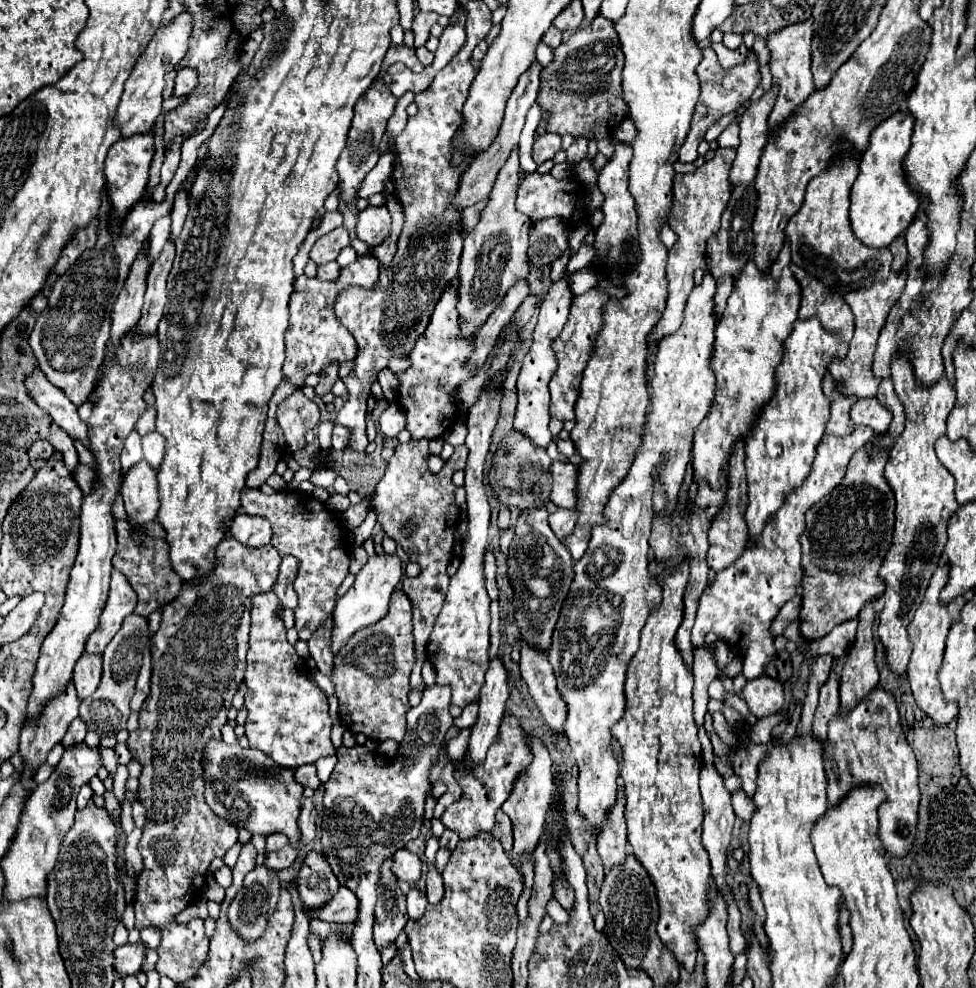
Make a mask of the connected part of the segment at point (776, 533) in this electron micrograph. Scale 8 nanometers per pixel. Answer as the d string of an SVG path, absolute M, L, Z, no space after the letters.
M857 425L851 435L837 437L825 435L817 445L817 455L811 465L811 473L795 491L785 497L785 503L775 515L771 515L759 537L747 539L743 555L729 567L715 573L715 579L709 581L707 589L699 599L697 619L691 633L691 643L695 648L705 645L708 632L717 633L729 645L735 645L743 661L743 675L753 679L763 675L763 667L773 659L773 635L769 631L771 621L779 609L795 595L795 587L801 585L803 567L801 567L801 545L799 537L805 525L807 509L835 489L841 483L847 463L857 449L861 449L873 437L873 429Z

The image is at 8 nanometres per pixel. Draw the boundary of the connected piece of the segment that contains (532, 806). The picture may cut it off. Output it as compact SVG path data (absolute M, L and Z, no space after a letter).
M527 733L527 747L533 753L533 761L529 763L529 767L525 771L519 773L519 777L515 779L515 787L509 795L509 799L503 803L503 811L509 815L509 819L513 821L513 831L515 831L515 845L511 855L519 857L519 855L529 855L535 849L535 843L541 839L543 835L543 825L545 825L545 817L551 805L551 797L555 793L555 781L553 781L553 771L551 771L551 757L549 751L545 747L545 743L537 737L533 737L531 733Z

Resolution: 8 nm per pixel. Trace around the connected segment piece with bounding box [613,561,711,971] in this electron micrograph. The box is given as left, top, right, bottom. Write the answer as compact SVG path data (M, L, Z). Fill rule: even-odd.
M683 561L671 575L663 579L663 599L647 617L647 623L641 631L641 647L629 663L627 681L625 681L625 697L627 707L623 721L615 725L613 737L623 747L623 763L621 763L621 779L627 793L627 831L631 851L643 861L647 873L655 881L657 899L659 899L659 921L657 933L661 941L675 953L679 965L687 971L695 967L697 957L697 939L693 935L693 927L699 925L709 915L707 891L711 885L711 865L707 851L701 843L703 829L703 803L699 797L699 769L703 765L701 759L701 743L697 739L697 725L693 719L693 673L685 665L679 649L675 647L675 633L683 619L683 591L689 579L689 563Z

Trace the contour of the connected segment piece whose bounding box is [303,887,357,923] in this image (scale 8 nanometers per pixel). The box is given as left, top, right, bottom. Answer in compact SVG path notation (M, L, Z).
M339 887L335 897L321 905L319 909L305 909L303 913L307 915L309 921L319 919L319 921L329 921L329 923L351 923L355 921L355 895L347 887Z

